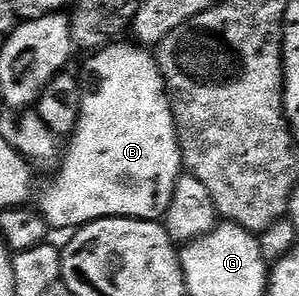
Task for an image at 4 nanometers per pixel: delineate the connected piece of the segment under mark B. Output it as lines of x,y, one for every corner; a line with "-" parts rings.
116,41
108,45
108,47
103,47
100,51
88,54
86,56
87,64
83,67
83,75
81,74
81,86
83,88
83,96
81,97
81,109
79,110
79,120
75,126
75,130
71,132
69,138
65,143
65,150
61,155
61,162
58,164
57,172
59,171
59,176
56,177
55,183
51,183
43,191
43,196
40,197
39,203
37,202
37,210
43,214
43,219
47,222
48,228
55,229
55,227
71,227
70,229
78,229
84,227
86,223
92,223
94,219
150,219
152,221
159,221
166,216
169,205
173,201
173,189
177,185
181,172
184,170
183,165
183,154
179,152
179,138
175,132
175,118
171,112
171,101
167,97
167,84
163,82
163,74
159,72
159,61
154,54
151,55
146,46
140,45
138,42
130,41
131,43
123,43
124,41

